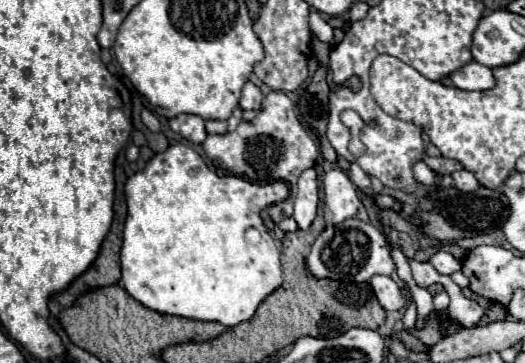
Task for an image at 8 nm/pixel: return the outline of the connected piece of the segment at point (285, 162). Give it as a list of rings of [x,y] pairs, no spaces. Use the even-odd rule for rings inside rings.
[[[284,92],[266,94],[260,110],[252,122],[242,120],[234,132],[228,132],[222,136],[208,136],[202,144],[202,148],[214,166],[224,168],[232,174],[244,176],[252,182],[274,182],[274,180],[288,182],[290,196],[284,202],[272,204],[268,208],[268,214],[276,224],[280,220],[292,216],[298,176],[304,170],[312,168],[318,158],[318,146],[312,142],[312,138],[300,126],[298,118],[294,114],[292,100]]]

